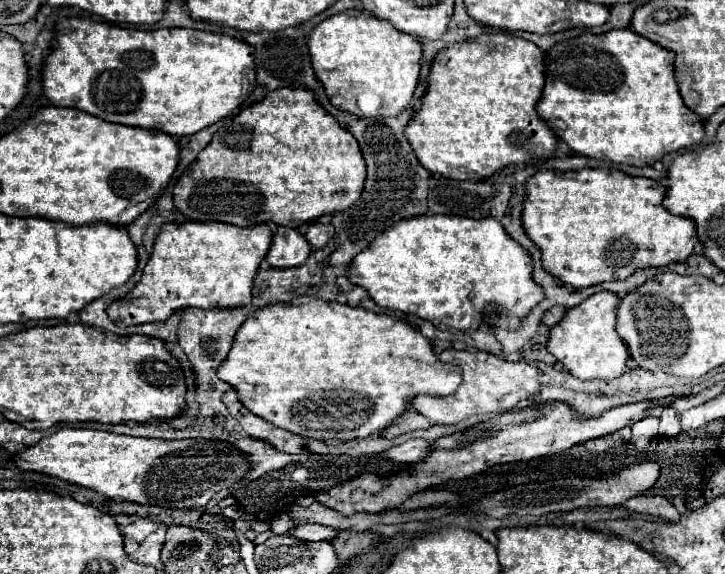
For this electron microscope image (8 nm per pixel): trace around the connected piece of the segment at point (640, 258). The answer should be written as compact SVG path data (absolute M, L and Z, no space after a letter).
M581 169L581 171L539 171L535 173L531 179L527 179L527 201L523 203L523 225L527 235L539 245L541 249L541 259L543 259L543 269L549 271L553 277L557 277L561 283L583 289L583 287L591 287L591 285L599 285L605 281L619 281L619 279L627 279L631 277L637 269L649 269L649 267L667 267L671 263L683 263L687 261L689 255L695 253L695 247L699 243L697 233L695 233L695 223L691 219L685 217L677 217L671 215L665 205L665 187L659 181L647 179L647 177L629 177L623 175L621 171L609 171L609 169Z

